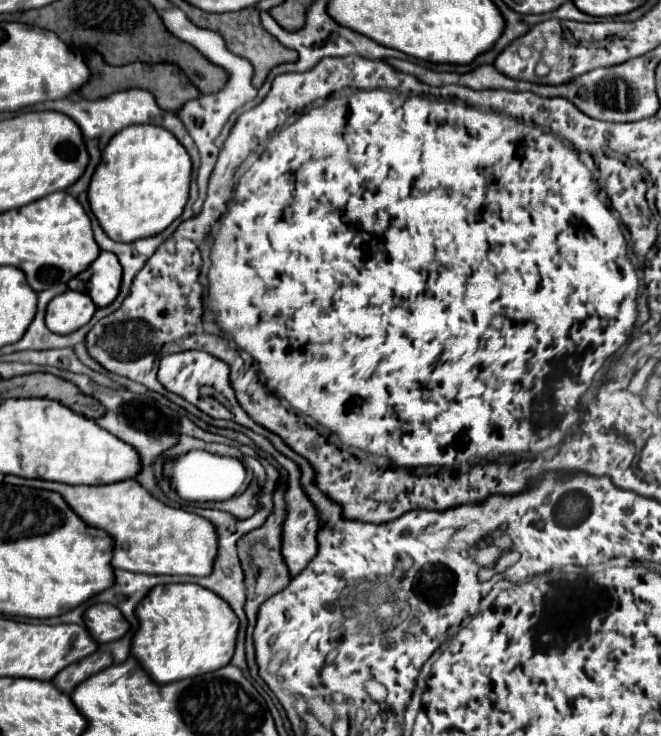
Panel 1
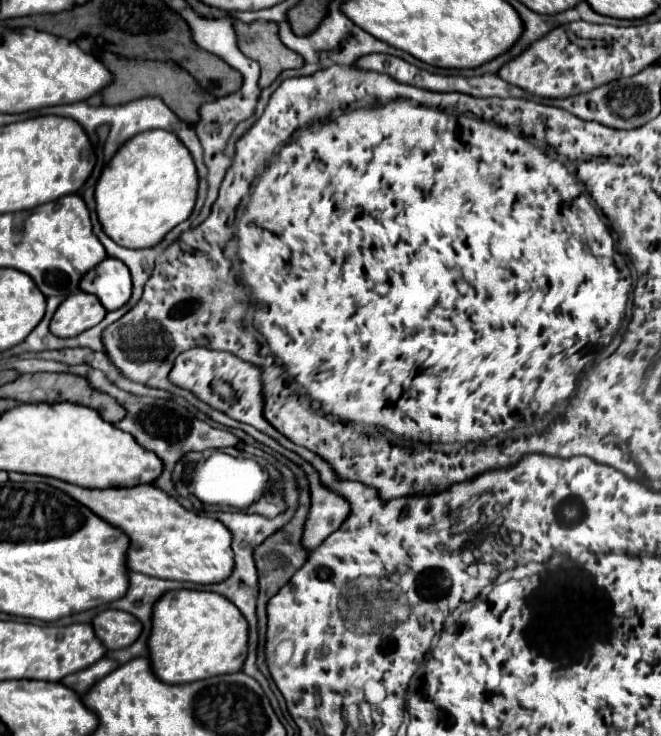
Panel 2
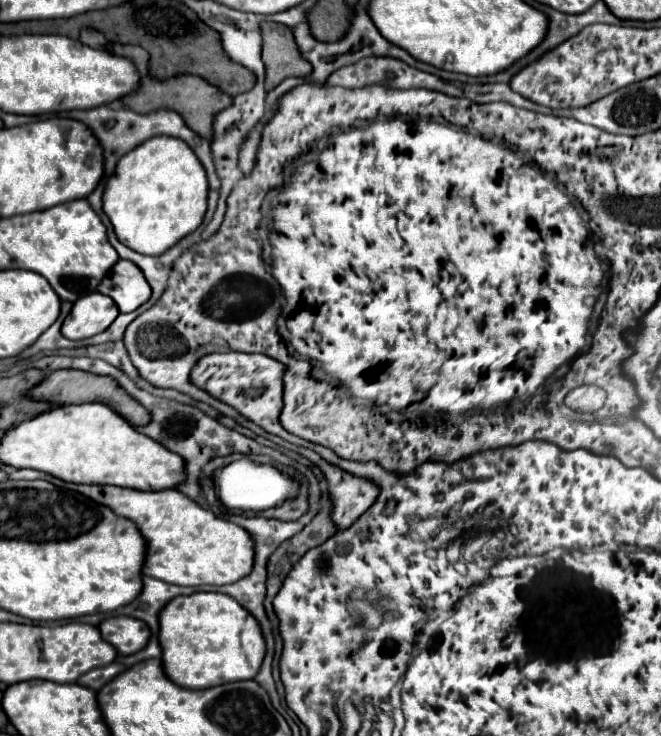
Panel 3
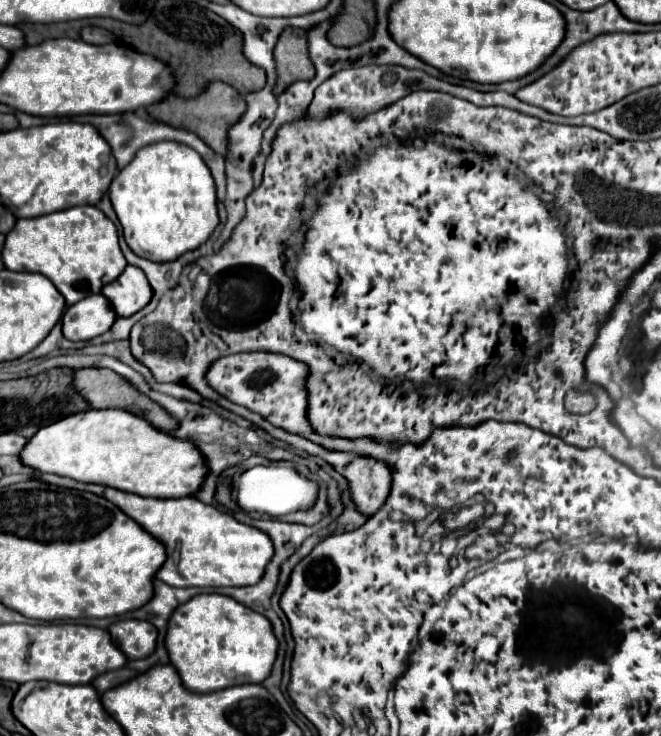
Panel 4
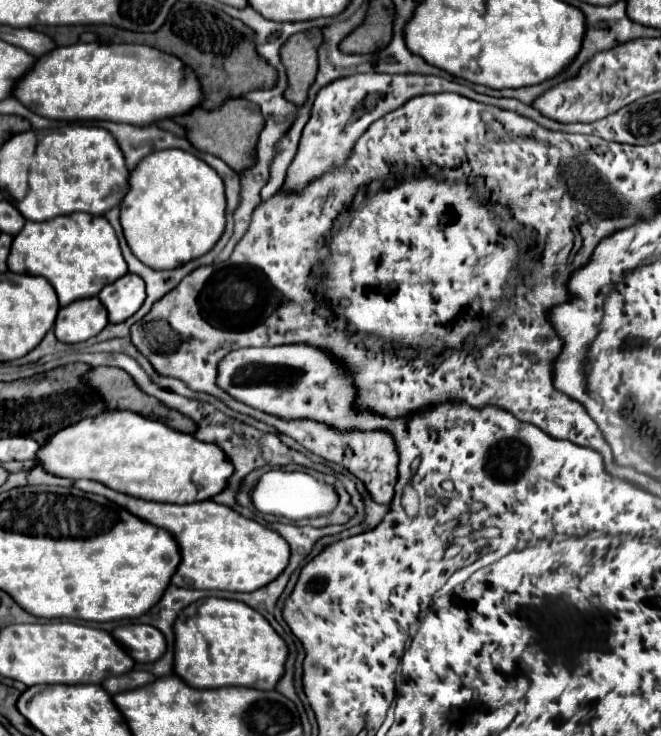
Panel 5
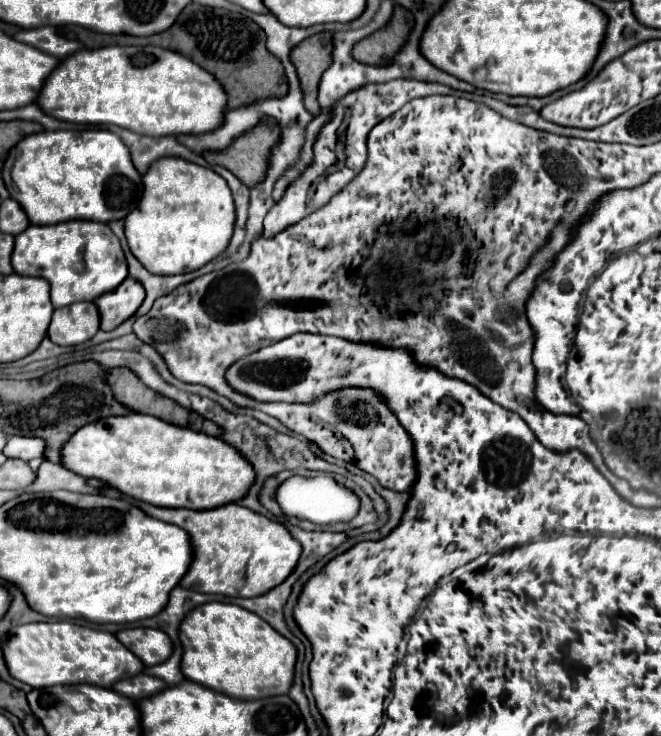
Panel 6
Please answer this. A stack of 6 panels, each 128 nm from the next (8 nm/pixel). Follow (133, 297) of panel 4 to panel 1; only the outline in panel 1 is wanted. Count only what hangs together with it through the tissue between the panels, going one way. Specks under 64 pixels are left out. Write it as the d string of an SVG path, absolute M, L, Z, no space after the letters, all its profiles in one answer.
M100 252L84 272L68 282L68 286L74 292L92 296L98 308L106 308L120 294L120 262L112 252Z

